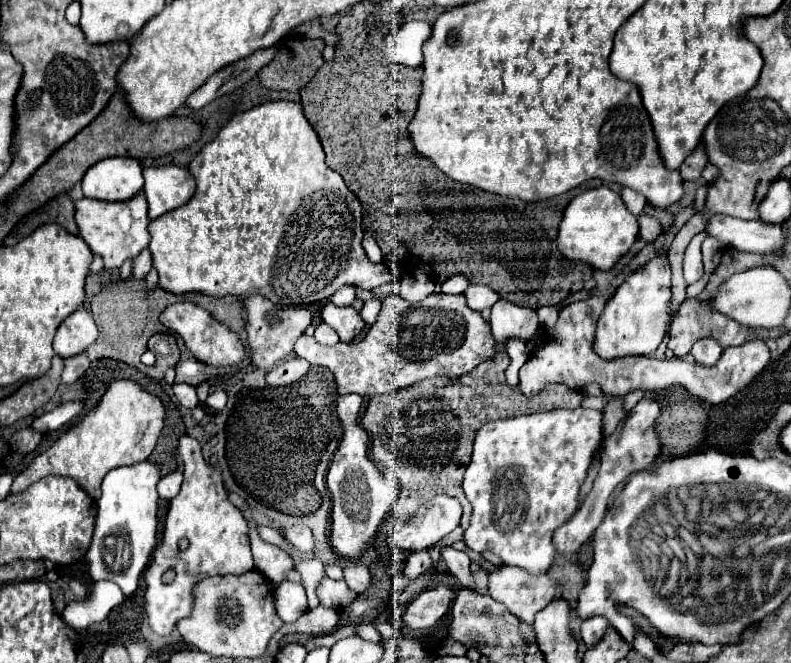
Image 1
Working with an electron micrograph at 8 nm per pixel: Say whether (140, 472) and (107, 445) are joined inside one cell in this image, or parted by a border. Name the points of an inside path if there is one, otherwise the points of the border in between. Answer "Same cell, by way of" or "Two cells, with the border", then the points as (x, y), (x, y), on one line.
Two cells, with the border (95, 501), (101, 498), (102, 482), (105, 478), (105, 475), (107, 475), (109, 471), (112, 471), (117, 467), (134, 465), (135, 463), (148, 460)

